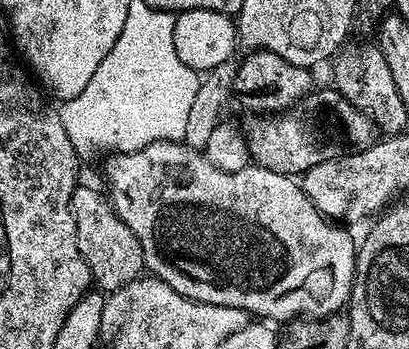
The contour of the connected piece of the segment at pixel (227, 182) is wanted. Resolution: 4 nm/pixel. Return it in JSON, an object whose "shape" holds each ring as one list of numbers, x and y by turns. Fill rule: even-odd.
{"shape":[[182,141,151,143,147,147,142,147,140,151,115,153,108,159,111,160,107,163,107,179,111,182,112,189,127,202,121,207,121,211,141,245,144,268,169,284,177,293,209,305,225,305,241,309,246,311,248,316,258,317,263,321,276,321,275,319,290,321,300,317,321,319,324,315,342,312,350,304,351,286,355,283,356,240,351,240,350,233,345,228,338,227,338,222,329,221,292,176,273,173,258,165,248,165,240,171,222,171,207,160,202,150,188,147]]}

